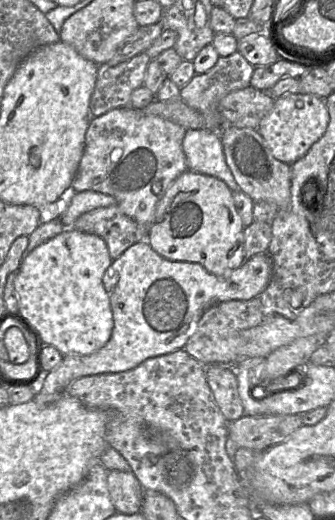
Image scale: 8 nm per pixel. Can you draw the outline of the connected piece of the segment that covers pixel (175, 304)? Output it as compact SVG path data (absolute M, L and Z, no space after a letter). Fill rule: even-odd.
M146 240L127 248L111 263L118 273L118 282L110 292L109 302L113 315L113 330L108 342L90 355L66 355L53 370L47 372L40 391L32 399L39 406L48 406L65 394L65 388L74 380L97 374L118 373L137 367L146 359L185 349L189 338L197 330L203 313L212 305L228 300L249 300L267 287L272 275L272 260L267 252L247 258L229 275L216 276L202 265L186 261L170 261L155 252Z

